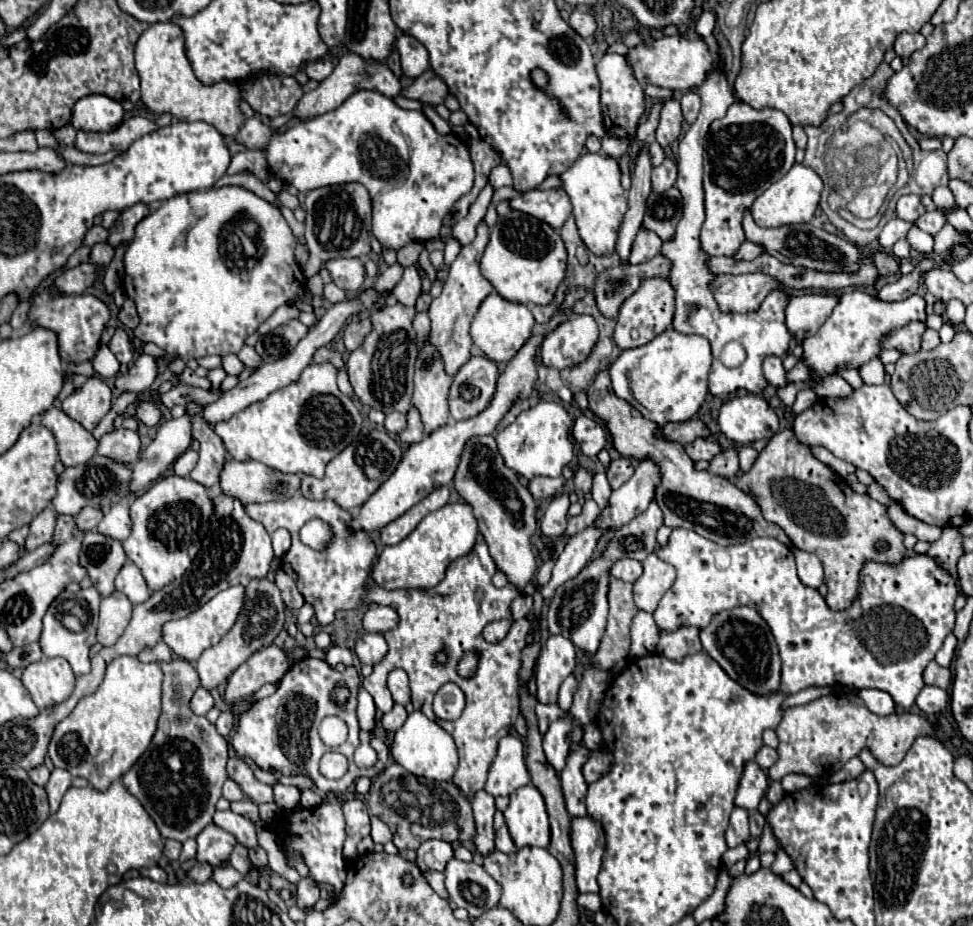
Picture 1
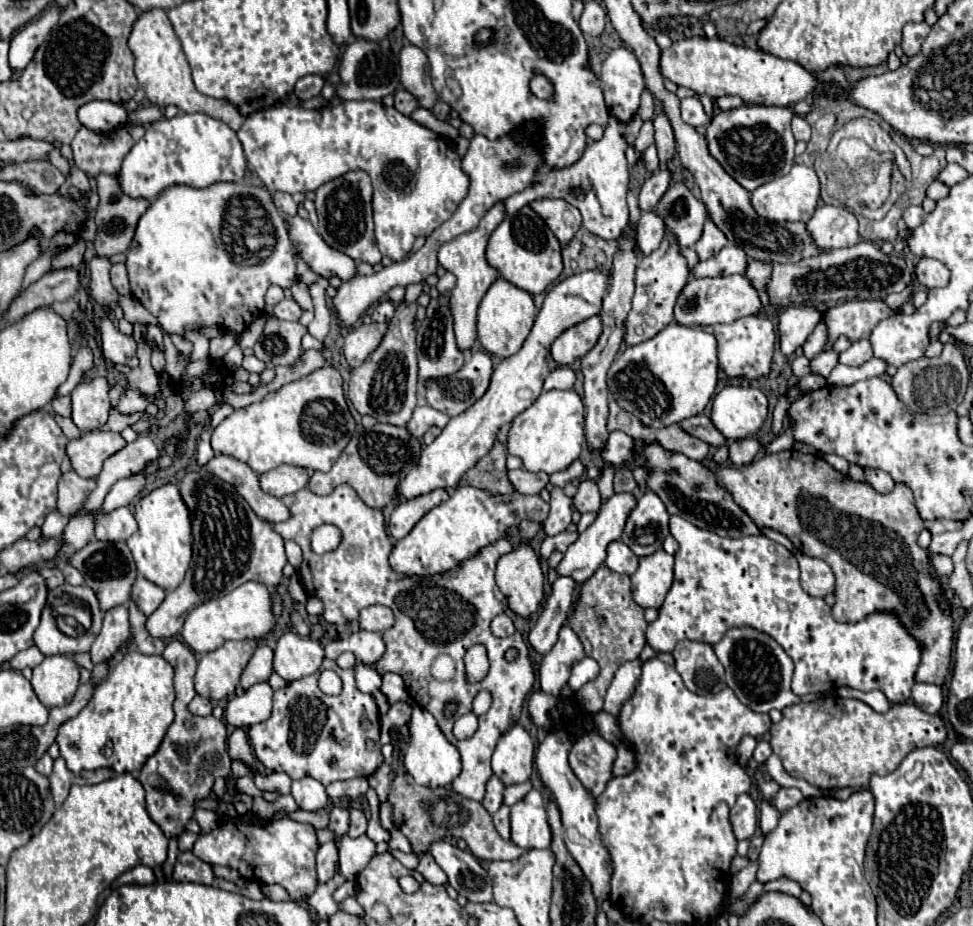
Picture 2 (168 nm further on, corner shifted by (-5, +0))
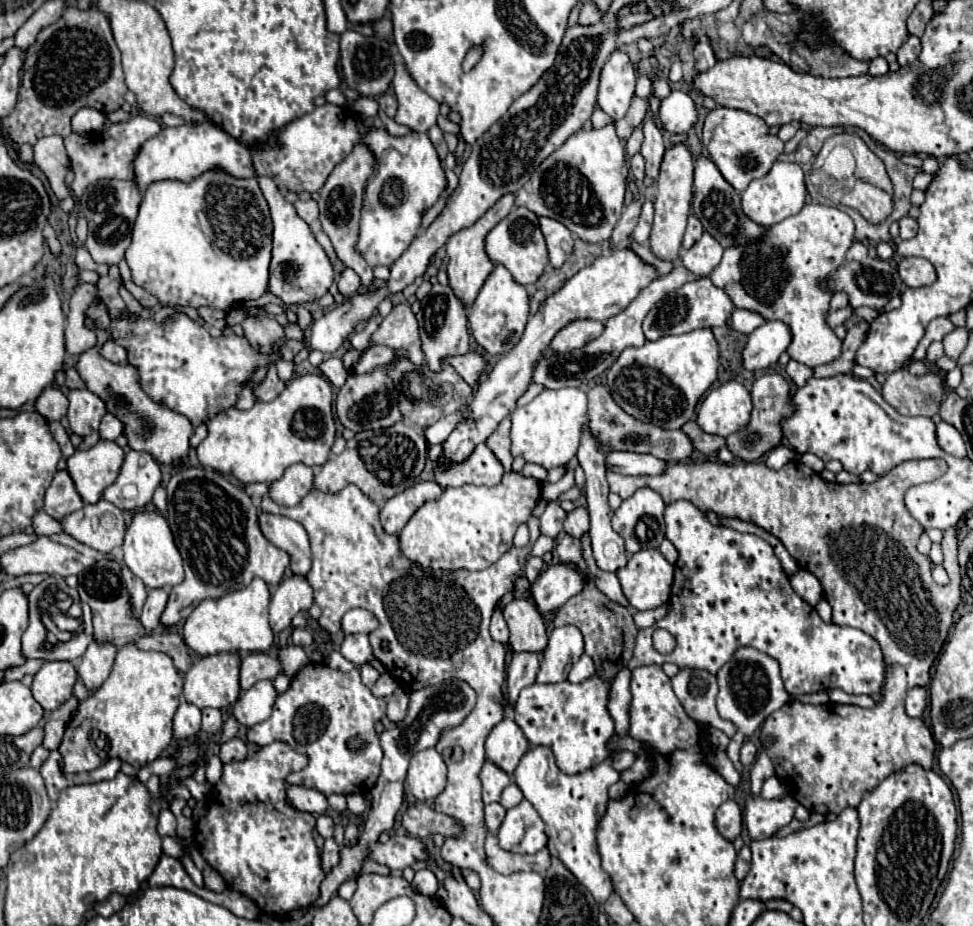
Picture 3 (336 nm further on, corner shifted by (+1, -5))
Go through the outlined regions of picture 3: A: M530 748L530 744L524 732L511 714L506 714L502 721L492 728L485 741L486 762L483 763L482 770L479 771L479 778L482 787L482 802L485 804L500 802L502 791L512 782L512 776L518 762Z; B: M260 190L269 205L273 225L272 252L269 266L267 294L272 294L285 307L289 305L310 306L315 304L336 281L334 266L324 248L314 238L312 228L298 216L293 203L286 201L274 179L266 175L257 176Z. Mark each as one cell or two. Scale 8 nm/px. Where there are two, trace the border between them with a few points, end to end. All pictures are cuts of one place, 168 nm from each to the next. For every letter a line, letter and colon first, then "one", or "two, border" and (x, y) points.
A: two, border (487, 757), (499, 766), (511, 776)
B: one

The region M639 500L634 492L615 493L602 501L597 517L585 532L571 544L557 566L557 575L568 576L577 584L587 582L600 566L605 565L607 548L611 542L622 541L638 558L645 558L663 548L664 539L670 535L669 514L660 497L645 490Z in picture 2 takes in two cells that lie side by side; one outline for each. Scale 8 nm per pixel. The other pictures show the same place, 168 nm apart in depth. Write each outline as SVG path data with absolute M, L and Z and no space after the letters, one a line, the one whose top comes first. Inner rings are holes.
M645 490L641 497L625 522L621 541L638 558L645 558L663 548L664 539L670 535L669 514L654 492Z
M634 492L615 493L607 500L602 501L594 522L588 526L585 532L580 533L579 538L564 553L564 557L557 566L557 575L571 577L577 584L587 582L600 566L605 565L608 545L611 542L621 541L625 522L628 521L628 516L633 507L636 507L636 503Z

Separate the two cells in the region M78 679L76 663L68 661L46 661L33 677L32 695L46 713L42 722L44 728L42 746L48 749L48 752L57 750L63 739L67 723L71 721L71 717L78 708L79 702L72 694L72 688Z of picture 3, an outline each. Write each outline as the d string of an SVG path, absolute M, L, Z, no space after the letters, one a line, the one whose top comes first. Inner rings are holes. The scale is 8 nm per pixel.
M46 661L33 677L31 691L46 714L71 700L72 688L77 676L76 663L68 661Z
M72 696L71 700L64 702L58 709L46 714L45 718L43 718L44 738L42 746L48 749L48 752L57 750L63 739L67 723L71 721L71 717L75 714L78 705L78 700Z

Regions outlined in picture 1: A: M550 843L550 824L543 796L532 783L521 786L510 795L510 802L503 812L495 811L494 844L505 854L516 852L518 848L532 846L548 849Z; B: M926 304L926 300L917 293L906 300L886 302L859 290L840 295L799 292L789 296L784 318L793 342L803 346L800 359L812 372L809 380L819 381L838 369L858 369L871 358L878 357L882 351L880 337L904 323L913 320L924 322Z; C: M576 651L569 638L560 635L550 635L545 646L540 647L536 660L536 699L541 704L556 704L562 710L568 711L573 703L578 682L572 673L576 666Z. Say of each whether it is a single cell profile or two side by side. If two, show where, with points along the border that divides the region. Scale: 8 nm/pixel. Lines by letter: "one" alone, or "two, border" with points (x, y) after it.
A: two, border (502, 812), (510, 838), (517, 848)
B: two, border (838, 295), (834, 306), (824, 322), (801, 343)
C: two, border (571, 675), (560, 684), (557, 702)

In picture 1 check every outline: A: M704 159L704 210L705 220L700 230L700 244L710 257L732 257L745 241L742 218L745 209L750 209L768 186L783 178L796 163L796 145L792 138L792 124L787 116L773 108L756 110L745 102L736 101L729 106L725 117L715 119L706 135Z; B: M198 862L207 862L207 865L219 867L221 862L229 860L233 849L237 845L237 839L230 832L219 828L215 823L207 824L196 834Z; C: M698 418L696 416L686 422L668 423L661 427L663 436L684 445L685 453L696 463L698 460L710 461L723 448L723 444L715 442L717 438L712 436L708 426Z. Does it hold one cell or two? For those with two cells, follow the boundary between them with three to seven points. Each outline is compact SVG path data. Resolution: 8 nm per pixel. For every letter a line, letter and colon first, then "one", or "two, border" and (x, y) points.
A: one
B: one
C: two, border (712, 436), (697, 437), (684, 445)

